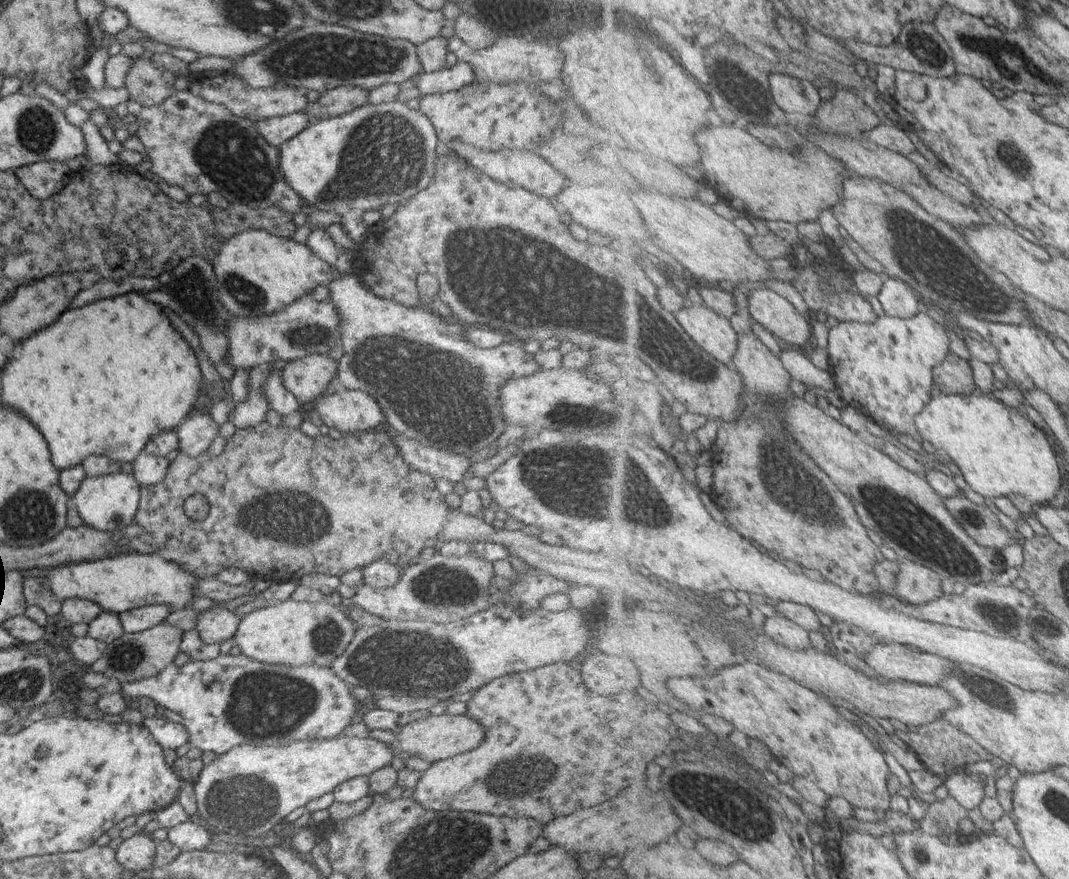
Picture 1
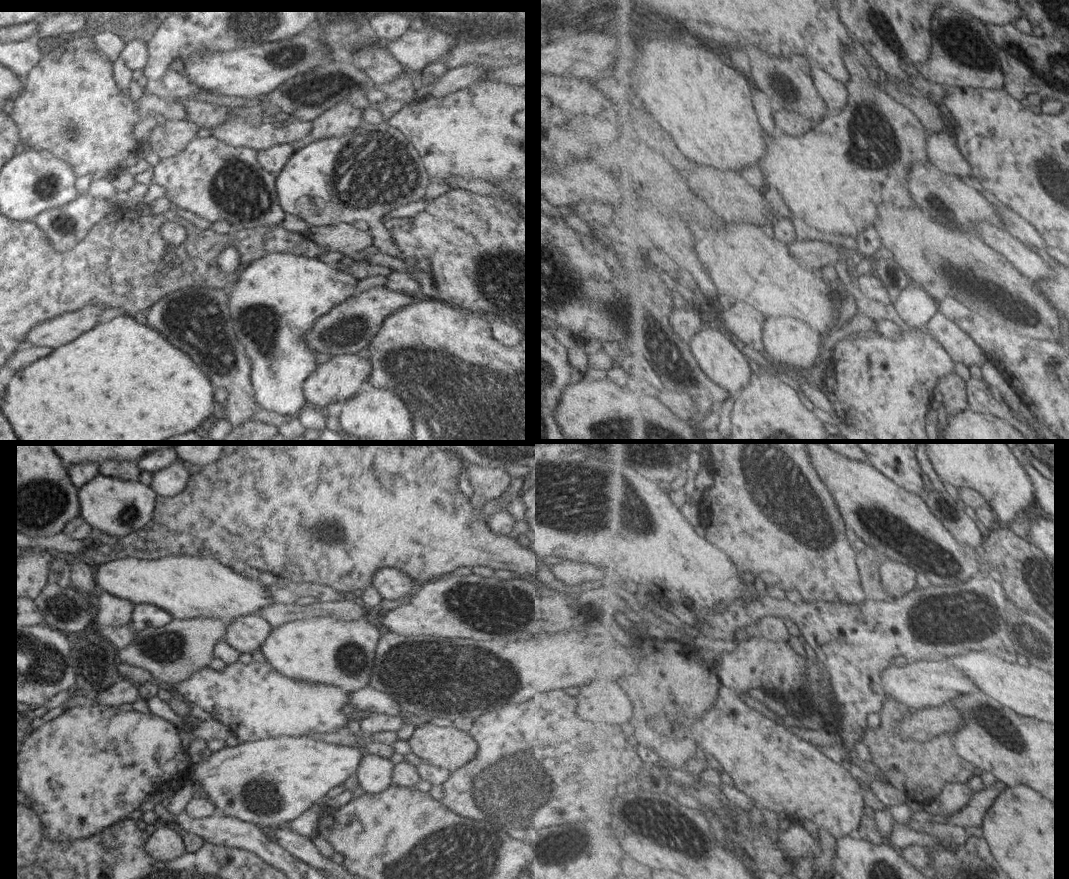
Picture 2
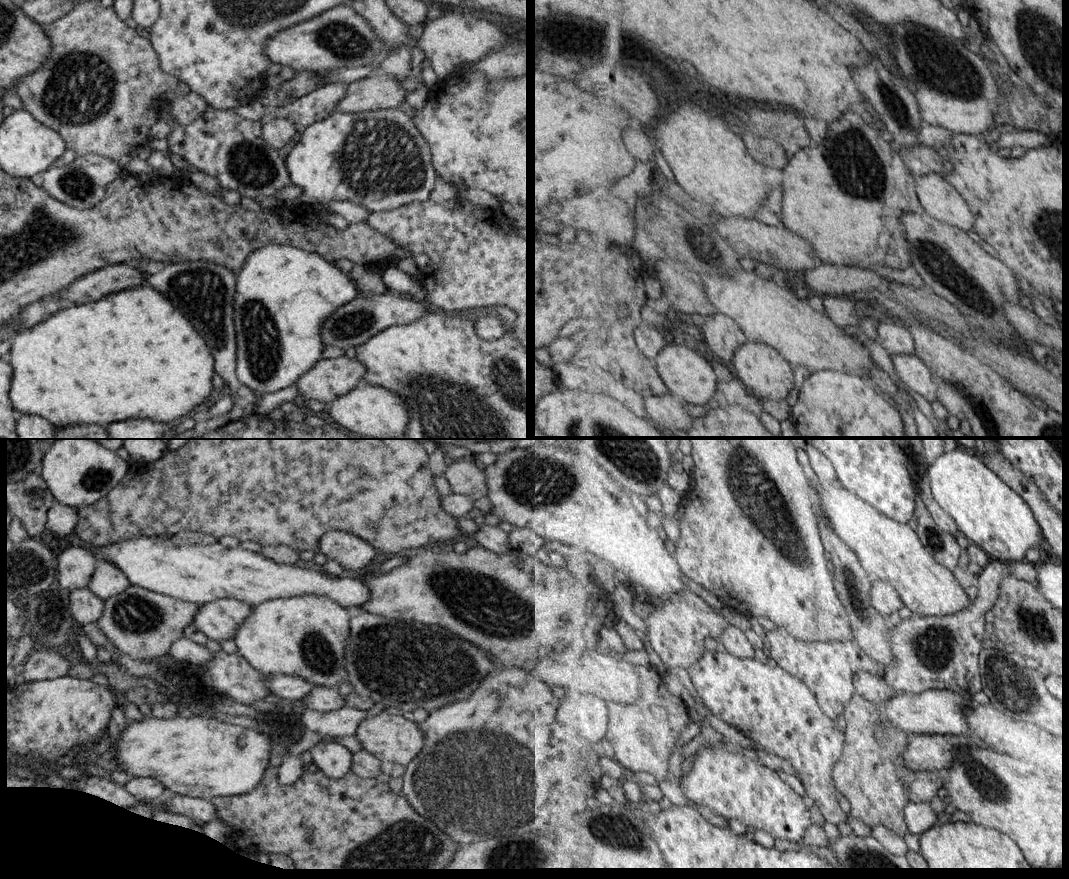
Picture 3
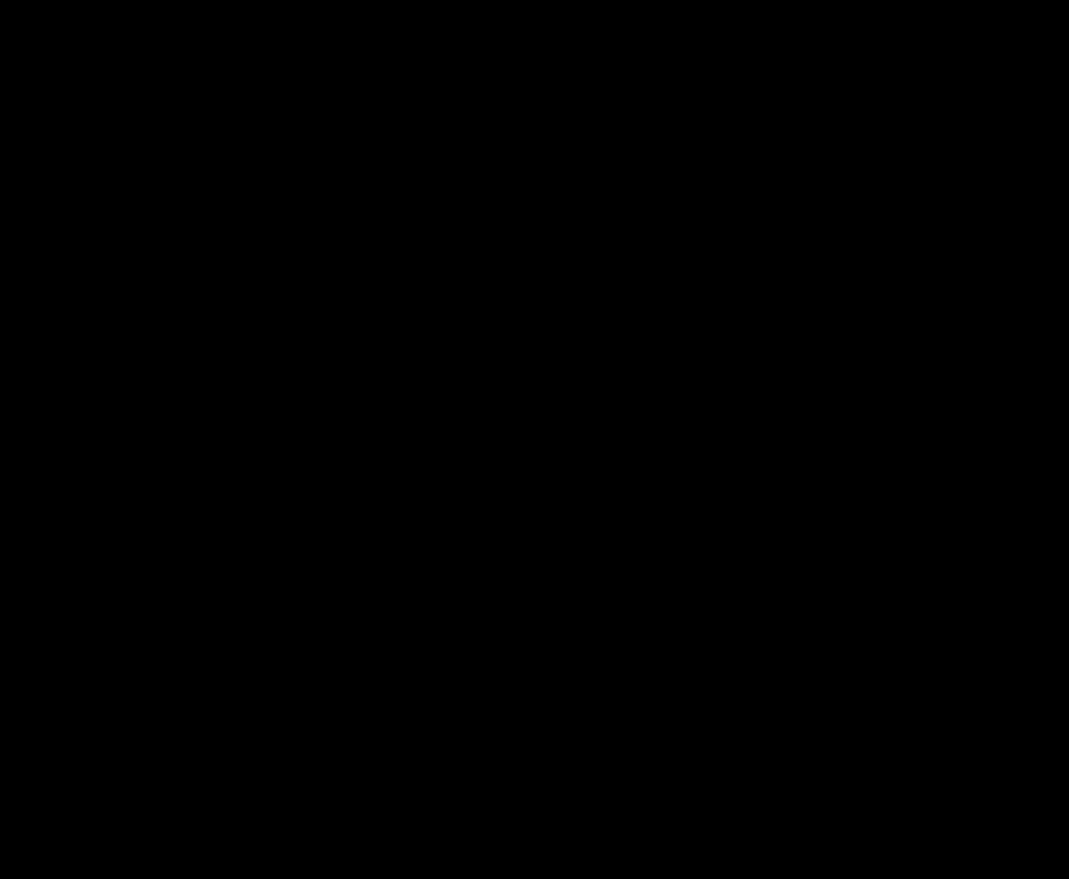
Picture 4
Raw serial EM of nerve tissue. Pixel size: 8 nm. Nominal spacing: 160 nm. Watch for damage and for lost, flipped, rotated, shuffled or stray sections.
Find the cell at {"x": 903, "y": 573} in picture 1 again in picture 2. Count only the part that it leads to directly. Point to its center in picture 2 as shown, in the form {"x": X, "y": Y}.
{"x": 900, "y": 580}

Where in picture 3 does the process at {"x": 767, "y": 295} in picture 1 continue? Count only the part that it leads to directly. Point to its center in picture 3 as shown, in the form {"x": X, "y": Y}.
{"x": 770, "y": 376}

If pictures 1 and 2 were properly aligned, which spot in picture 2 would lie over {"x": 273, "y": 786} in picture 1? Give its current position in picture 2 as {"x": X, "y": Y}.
{"x": 292, "y": 783}

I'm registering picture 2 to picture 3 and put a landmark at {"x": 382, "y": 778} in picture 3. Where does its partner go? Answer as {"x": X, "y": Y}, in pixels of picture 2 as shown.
{"x": 434, "y": 779}

